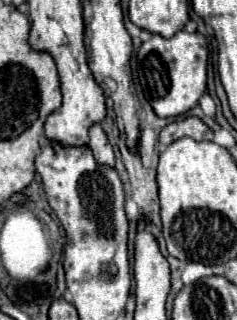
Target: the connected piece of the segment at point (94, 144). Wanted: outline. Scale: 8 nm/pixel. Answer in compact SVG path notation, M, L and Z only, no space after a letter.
M94 124L90 128L90 142L88 146L92 148L94 152L94 158L100 162L100 164L110 164L114 166L114 152L112 152L112 146L104 134L104 130L100 128L100 124Z

